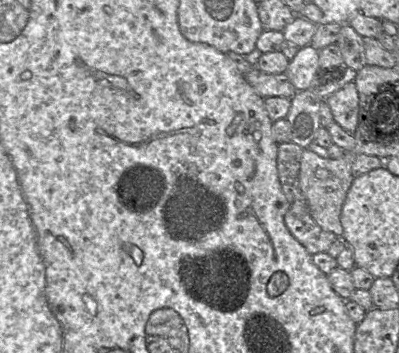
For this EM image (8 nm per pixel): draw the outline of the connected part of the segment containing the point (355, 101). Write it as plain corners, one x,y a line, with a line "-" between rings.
354,82
347,83
343,88
326,98
334,121
350,134
354,134
359,119
359,95

